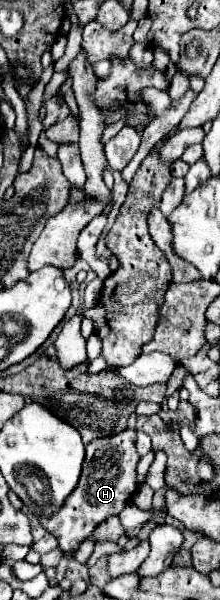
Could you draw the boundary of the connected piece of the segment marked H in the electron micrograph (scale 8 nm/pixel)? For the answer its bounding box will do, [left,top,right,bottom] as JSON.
[39,430,141,552]

